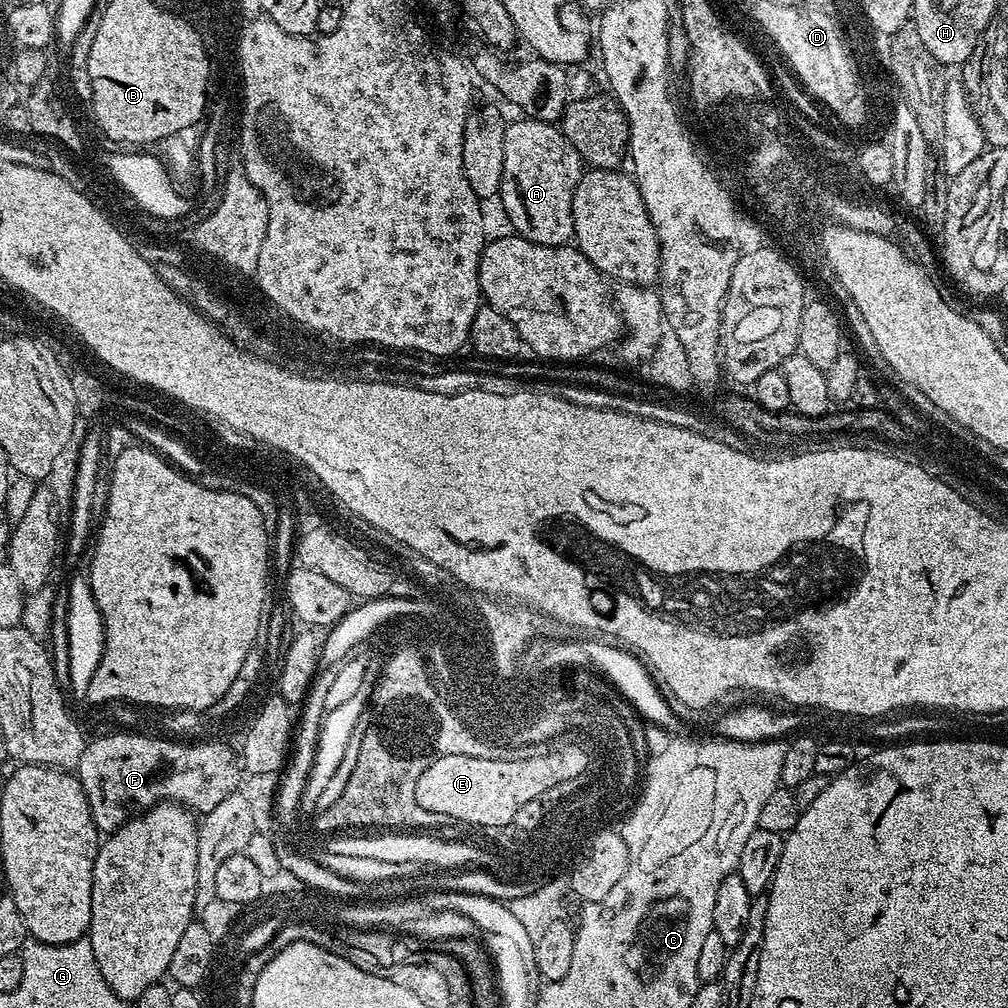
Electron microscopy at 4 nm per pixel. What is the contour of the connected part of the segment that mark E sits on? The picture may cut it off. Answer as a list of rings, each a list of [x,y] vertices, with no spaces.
[[[576,744],[556,748],[553,752],[540,752],[537,756],[526,755],[521,755],[521,760],[505,758],[502,761],[466,756],[435,757],[418,778],[417,802],[434,814],[446,814],[467,824],[501,830],[520,816],[519,812],[526,809],[531,799],[559,783],[583,777],[590,768],[589,749]]]

